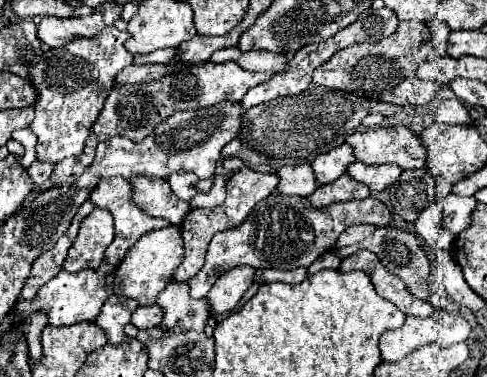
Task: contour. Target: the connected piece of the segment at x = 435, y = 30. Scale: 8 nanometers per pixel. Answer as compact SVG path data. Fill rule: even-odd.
M435 16L435 18L431 18L427 22L427 26L429 26L431 34L433 34L433 48L435 48L435 52L439 56L445 56L447 54L447 36L451 32L449 26L447 26L447 22L443 18Z

